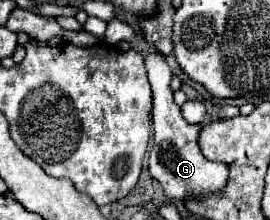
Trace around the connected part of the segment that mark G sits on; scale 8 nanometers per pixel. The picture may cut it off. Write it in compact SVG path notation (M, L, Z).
M156 48L150 52L142 52L144 66L148 70L148 80L152 86L152 122L154 122L154 148L152 156L148 158L150 174L154 180L158 180L164 188L164 196L168 202L186 202L190 198L206 198L214 194L222 194L226 190L228 182L228 164L224 162L210 162L202 156L198 146L198 136L202 126L200 124L188 124L182 114L180 106L172 98L172 70L166 62L166 56L160 54Z

